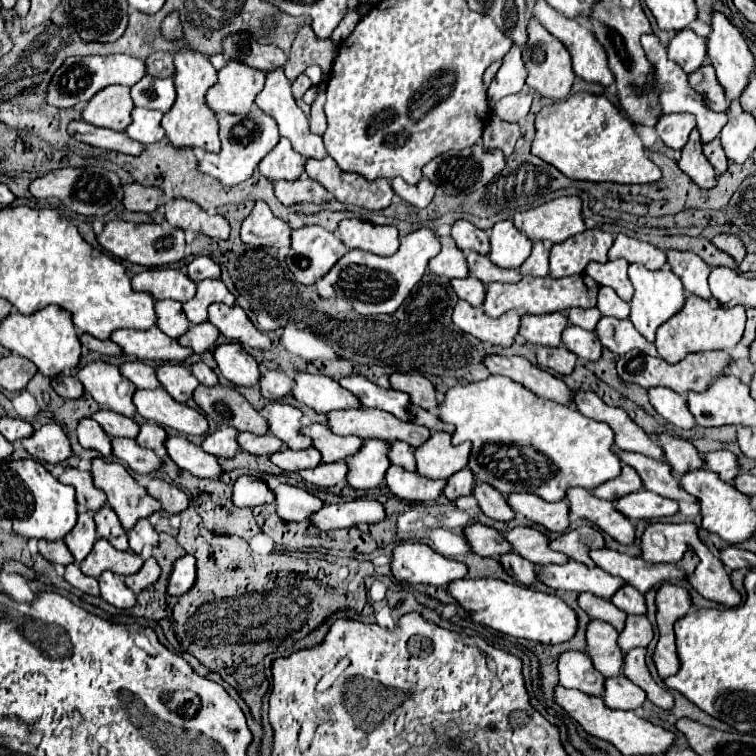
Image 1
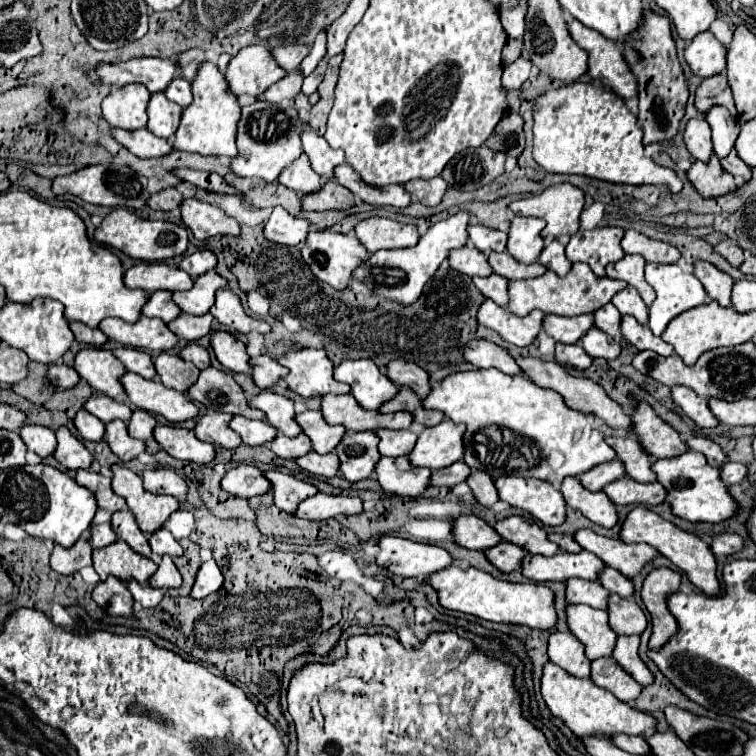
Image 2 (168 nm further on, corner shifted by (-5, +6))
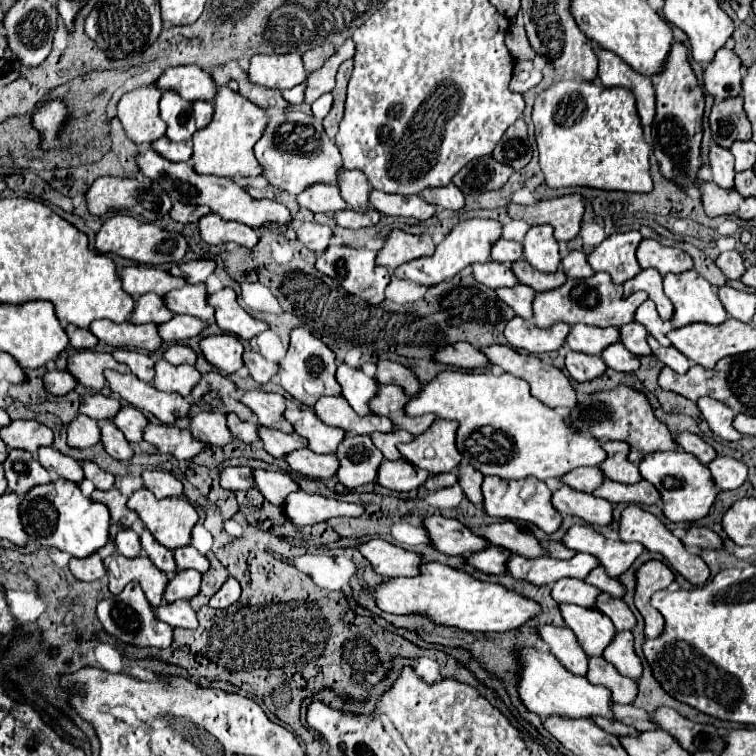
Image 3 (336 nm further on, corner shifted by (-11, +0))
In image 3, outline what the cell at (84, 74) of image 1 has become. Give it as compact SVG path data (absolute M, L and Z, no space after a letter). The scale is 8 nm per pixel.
M195 65L169 67L159 75L159 79L153 85L163 91L175 91L187 101L197 101L197 99L211 101L215 95L215 85L211 81L211 75Z

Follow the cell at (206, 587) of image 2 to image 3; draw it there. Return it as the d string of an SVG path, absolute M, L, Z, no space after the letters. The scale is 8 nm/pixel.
M229 577L229 579L223 583L223 587L211 597L209 607L213 607L213 609L225 609L225 607L233 605L233 603L239 599L239 595L241 595L239 581L233 579L233 577Z

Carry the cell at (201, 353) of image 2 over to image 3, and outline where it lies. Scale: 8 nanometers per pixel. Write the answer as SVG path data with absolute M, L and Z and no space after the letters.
M171 345L165 353L163 353L163 357L169 361L169 363L173 363L173 365L195 365L197 363L197 353L191 349L191 347L185 347L185 345Z

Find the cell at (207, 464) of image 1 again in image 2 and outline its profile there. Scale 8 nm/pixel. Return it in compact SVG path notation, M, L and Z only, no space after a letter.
M157 425L153 431L153 439L175 459L209 463L215 457L215 447L199 441L193 431L177 427L177 425Z

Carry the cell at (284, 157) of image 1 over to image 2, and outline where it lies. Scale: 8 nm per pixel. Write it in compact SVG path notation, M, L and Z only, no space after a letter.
M301 155L291 167L287 167L287 169L281 173L279 183L285 185L287 189L299 193L301 197L305 197L305 195L315 193L317 189L321 189L321 179L319 179L319 175L311 169L307 155Z

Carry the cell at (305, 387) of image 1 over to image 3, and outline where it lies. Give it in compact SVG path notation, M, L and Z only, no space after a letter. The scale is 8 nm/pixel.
M293 329L291 331L291 345L279 363L279 383L281 387L295 397L297 401L305 405L315 405L321 395L341 395L341 385L335 379L337 363L335 363L335 353L323 345L319 339L315 339L309 329Z

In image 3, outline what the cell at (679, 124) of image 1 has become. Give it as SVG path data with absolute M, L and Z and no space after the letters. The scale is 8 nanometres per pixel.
M711 145L709 149L709 163L713 169L713 181L723 187L723 189L731 189L733 187L733 159L731 159L731 151L719 145Z

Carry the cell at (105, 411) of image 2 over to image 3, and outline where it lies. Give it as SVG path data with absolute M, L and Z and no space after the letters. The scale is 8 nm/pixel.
M95 393L95 395L89 395L81 401L81 407L79 411L91 419L97 419L97 421L109 421L113 419L119 411L121 411L121 403L113 397L107 397L107 395L101 395L101 393Z

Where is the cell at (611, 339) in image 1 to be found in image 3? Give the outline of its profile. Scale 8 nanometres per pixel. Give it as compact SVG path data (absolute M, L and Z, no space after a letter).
M651 335L647 337L647 343L649 343L653 355L655 355L659 361L663 361L667 367L671 367L673 371L683 373L683 371L687 371L687 369L691 367L691 361L685 359L675 347L663 347L663 345L659 345Z

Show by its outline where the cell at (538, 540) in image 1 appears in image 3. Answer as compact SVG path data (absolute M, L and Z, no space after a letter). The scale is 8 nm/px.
M503 521L503 523L493 523L481 529L473 529L477 535L485 537L491 545L505 547L511 553L517 553L521 557L543 557L547 551L541 547L539 539L527 531L523 531L517 523L513 521Z

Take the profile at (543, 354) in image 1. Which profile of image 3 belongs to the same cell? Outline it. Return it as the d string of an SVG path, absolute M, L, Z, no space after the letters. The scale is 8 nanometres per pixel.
M569 351L565 357L565 367L575 381L591 381L605 373L607 365L599 355L585 355Z

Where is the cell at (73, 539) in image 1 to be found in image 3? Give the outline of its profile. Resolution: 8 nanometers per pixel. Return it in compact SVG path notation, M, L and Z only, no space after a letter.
M121 529L115 537L115 547L117 553L125 557L135 557L139 555L139 535L133 529Z

